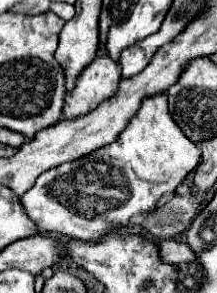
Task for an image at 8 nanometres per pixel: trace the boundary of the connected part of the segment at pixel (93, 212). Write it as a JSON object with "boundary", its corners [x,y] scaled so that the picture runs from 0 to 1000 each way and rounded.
{"boundary":[[[765,317],[710,324],[654,352],[645,386],[627,386],[581,440],[535,468],[525,488],[461,502],[415,522],[396,543],[323,549],[276,570],[249,570],[194,590],[157,638],[101,666],[101,700],[138,747],[175,768],[175,788],[304,802],[313,816],[369,823],[452,823],[507,788],[571,782],[618,734],[682,734],[728,713],[728,693],[765,666],[802,666],[811,638],[857,611],[866,590],[903,577],[922,549],[922,509],[820,440],[802,406],[774,386]]]}

